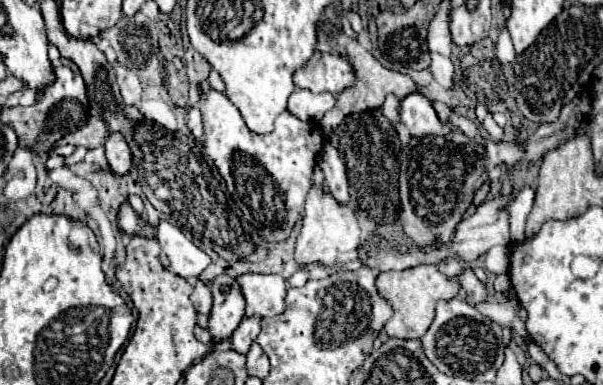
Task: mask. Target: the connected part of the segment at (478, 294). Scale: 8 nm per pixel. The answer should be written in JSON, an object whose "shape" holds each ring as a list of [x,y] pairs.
{"shape":[[[464,269],[464,271],[462,271],[460,283],[462,283],[464,291],[466,291],[466,303],[468,303],[468,305],[478,305],[478,303],[486,301],[486,285],[480,283],[480,281],[474,277],[472,269]]]}

